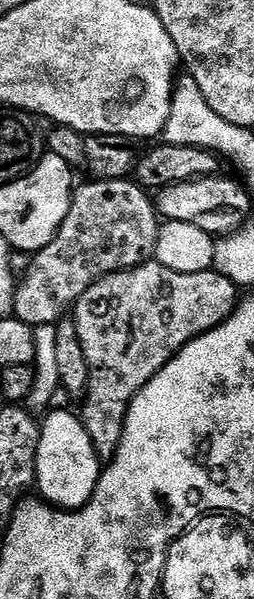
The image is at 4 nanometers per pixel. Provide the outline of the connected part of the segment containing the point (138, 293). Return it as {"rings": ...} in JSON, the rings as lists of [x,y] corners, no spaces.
{"rings":[[[156,262],[107,274],[77,299],[71,319],[77,324],[89,367],[89,389],[79,417],[102,461],[112,460],[119,450],[129,407],[139,390],[187,342],[224,322],[238,303],[237,285],[216,270],[179,274]]]}

